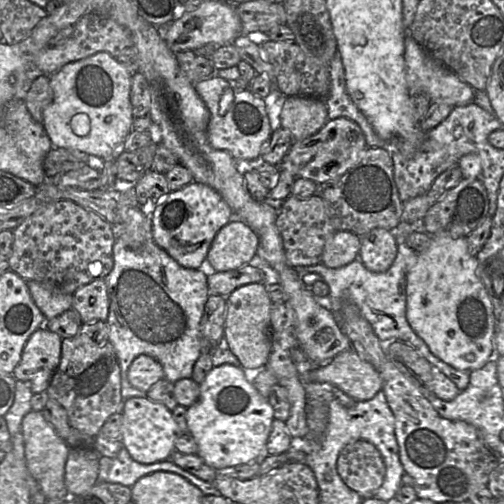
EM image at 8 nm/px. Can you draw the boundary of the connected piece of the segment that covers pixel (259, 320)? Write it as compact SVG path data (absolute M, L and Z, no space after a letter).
M263 282L240 286L226 297L224 344L238 358L245 370L266 369L271 351L271 303Z

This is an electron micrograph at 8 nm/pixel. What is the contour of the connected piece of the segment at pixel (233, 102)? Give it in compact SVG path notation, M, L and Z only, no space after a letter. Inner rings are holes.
M217 75L197 82L194 87L210 114L207 127L210 145L228 152L235 160L255 160L261 157L273 131L264 98L255 95L249 88L238 88L235 81Z

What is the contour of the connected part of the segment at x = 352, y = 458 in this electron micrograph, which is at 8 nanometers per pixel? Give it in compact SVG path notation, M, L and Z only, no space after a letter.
M358 440L340 452L337 471L344 483L362 498L374 497L385 477L385 464L377 448Z

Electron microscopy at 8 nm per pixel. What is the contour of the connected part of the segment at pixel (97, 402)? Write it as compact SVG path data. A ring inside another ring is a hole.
M78 334L63 338L60 362L52 375L46 394L65 409L72 428L95 438L123 400L120 365L113 346L109 342L85 343Z

